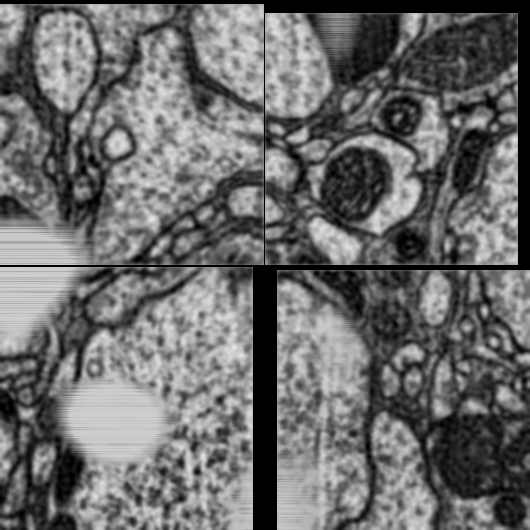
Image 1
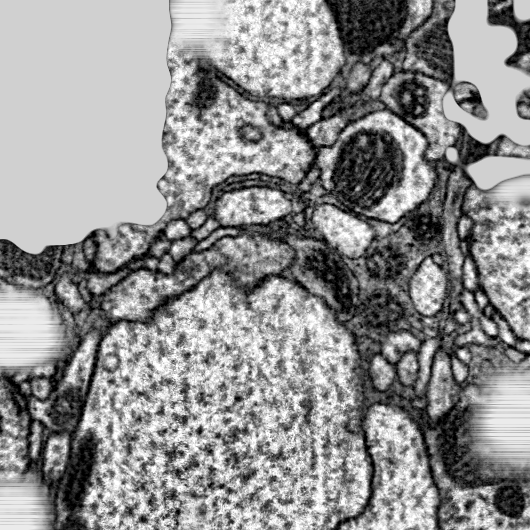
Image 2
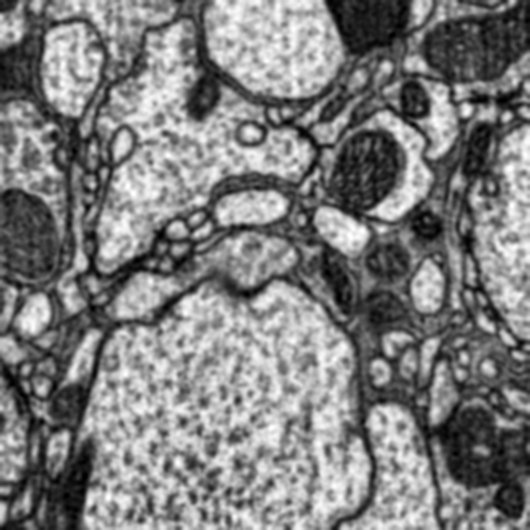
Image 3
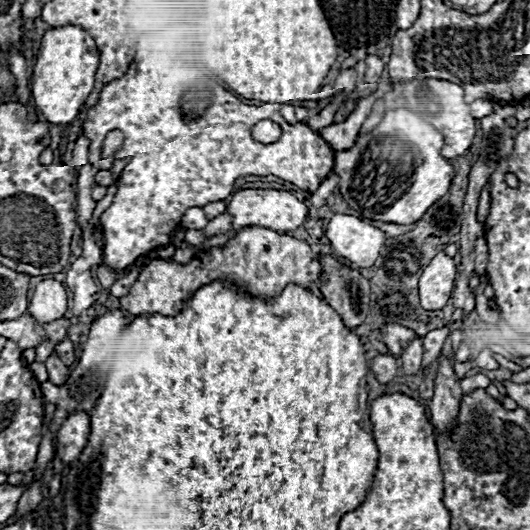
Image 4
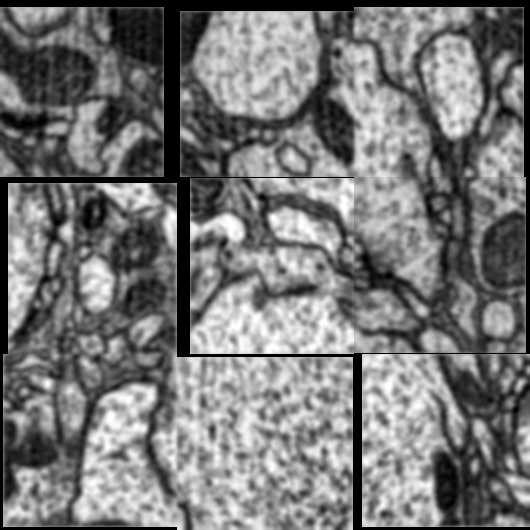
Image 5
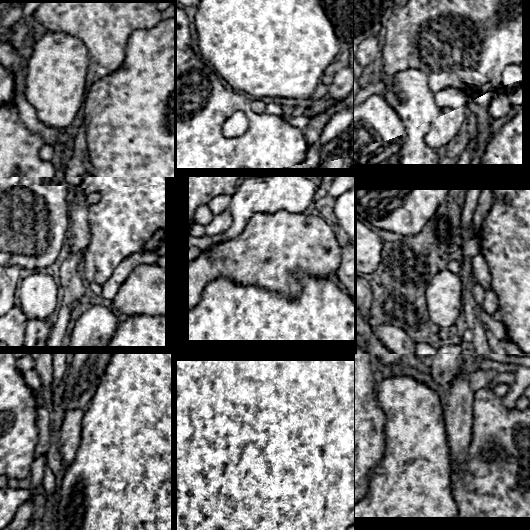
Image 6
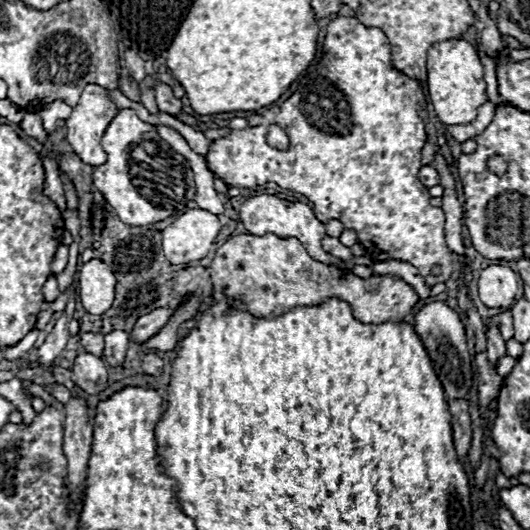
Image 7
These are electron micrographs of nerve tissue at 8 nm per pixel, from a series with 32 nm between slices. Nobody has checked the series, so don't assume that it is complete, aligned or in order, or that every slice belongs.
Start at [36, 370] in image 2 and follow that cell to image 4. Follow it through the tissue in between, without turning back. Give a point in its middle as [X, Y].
[65, 351]

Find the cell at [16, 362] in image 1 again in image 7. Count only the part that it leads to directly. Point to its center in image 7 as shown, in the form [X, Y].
[527, 321]

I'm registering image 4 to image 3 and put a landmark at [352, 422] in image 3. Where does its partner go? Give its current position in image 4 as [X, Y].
[358, 418]

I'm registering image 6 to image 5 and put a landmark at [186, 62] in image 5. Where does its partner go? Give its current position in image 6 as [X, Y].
[339, 42]

